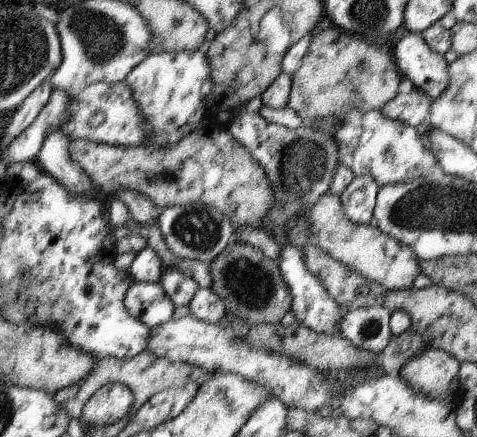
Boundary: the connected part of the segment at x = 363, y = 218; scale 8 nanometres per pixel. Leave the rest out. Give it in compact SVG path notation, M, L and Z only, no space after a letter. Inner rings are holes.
M369 175L355 176L354 180L346 186L339 200L343 212L353 224L374 223L373 211L378 190L376 180Z

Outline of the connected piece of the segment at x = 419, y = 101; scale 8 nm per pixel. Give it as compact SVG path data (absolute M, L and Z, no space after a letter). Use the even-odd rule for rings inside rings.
M408 86L405 92L396 96L381 110L384 116L417 128L430 113L431 104L430 96L422 88Z

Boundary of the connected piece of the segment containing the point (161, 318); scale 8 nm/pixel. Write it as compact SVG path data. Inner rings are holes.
M133 282L125 301L130 312L153 330L169 322L175 311L172 300L158 282Z

